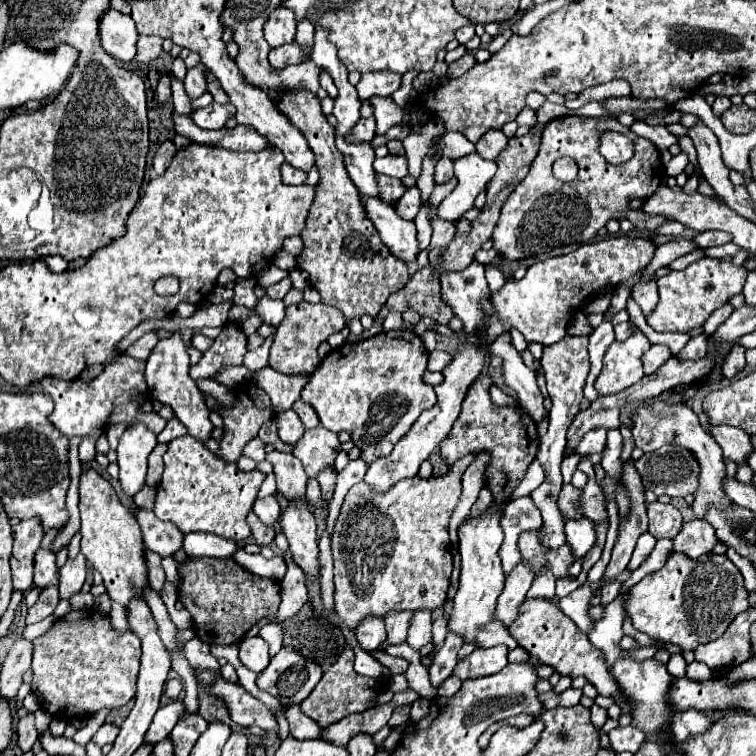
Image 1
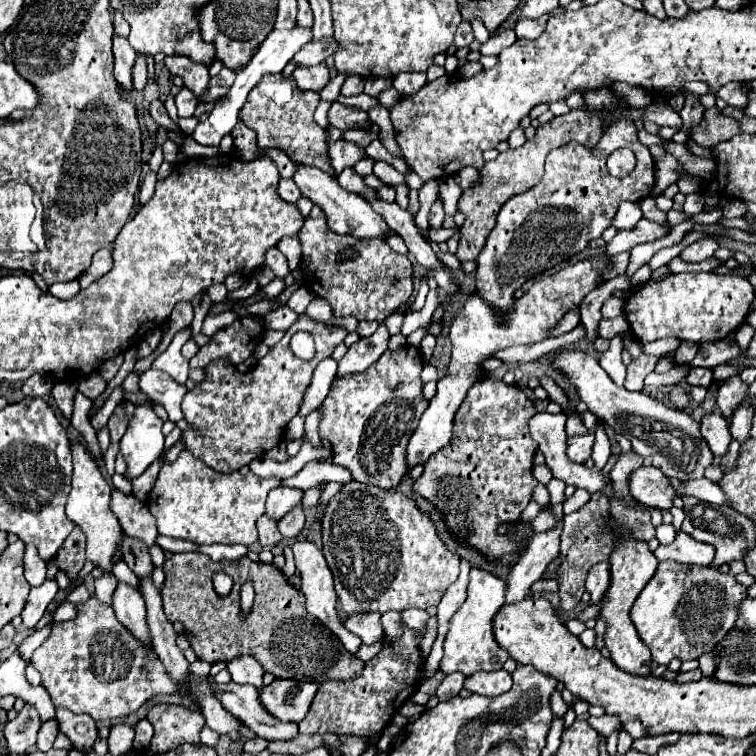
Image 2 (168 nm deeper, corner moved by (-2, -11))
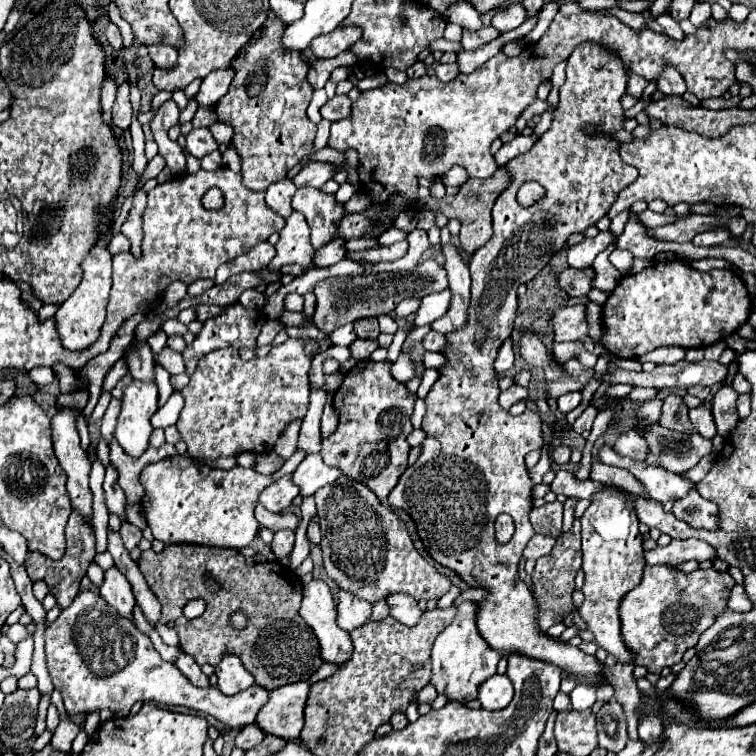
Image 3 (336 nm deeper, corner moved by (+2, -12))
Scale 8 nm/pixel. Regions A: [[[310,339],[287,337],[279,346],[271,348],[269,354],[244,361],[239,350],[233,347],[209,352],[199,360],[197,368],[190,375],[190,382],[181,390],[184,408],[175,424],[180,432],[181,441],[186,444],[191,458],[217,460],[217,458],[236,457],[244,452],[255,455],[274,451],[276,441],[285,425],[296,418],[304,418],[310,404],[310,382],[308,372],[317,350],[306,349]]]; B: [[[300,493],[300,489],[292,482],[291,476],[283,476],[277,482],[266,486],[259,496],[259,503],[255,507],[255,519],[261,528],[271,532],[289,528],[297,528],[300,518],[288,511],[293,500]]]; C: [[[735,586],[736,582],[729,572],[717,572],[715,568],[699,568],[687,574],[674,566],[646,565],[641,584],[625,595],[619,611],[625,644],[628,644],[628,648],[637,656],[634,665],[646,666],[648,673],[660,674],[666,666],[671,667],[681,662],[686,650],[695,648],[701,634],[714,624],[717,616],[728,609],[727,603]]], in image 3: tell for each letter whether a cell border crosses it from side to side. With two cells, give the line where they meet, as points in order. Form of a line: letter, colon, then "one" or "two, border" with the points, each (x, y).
A: one
B: two, border (259, 503), (270, 511), (287, 511)
C: one

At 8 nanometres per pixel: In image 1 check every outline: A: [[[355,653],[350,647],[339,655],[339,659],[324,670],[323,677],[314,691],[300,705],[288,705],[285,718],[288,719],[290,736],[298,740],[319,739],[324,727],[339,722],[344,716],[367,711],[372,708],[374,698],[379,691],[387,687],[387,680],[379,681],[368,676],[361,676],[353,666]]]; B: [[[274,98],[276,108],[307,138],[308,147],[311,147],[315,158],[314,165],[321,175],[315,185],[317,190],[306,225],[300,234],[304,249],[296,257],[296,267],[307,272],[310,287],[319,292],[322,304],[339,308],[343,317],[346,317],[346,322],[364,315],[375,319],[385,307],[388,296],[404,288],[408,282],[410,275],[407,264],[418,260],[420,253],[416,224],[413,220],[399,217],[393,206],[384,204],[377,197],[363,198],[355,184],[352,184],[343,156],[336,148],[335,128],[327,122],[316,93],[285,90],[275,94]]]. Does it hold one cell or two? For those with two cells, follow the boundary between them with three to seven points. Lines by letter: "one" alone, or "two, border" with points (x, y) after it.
A: two, border (300, 705), (304, 713), (323, 727)
B: two, border (363, 198), (364, 210), (379, 238), (393, 255), (406, 264)

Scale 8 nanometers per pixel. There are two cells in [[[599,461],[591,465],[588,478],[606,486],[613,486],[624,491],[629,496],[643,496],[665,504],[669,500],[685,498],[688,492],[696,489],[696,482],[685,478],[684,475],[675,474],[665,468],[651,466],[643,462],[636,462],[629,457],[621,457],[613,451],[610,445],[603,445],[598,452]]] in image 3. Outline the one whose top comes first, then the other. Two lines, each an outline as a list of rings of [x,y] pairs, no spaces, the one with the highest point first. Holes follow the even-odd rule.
[[[603,445],[598,452],[599,461],[610,466],[625,468],[637,477],[647,489],[648,498],[665,504],[669,500],[685,498],[688,492],[696,489],[696,482],[675,474],[665,468],[651,466],[643,462],[636,462],[629,457],[621,457],[613,451],[610,445]]]
[[[598,461],[591,465],[588,478],[592,478],[594,481],[606,486],[617,487],[617,489],[624,491],[624,493],[631,497],[648,497],[647,489],[645,489],[642,482],[637,480],[637,477],[633,476],[625,468],[610,466],[610,464],[604,464],[602,461]]]

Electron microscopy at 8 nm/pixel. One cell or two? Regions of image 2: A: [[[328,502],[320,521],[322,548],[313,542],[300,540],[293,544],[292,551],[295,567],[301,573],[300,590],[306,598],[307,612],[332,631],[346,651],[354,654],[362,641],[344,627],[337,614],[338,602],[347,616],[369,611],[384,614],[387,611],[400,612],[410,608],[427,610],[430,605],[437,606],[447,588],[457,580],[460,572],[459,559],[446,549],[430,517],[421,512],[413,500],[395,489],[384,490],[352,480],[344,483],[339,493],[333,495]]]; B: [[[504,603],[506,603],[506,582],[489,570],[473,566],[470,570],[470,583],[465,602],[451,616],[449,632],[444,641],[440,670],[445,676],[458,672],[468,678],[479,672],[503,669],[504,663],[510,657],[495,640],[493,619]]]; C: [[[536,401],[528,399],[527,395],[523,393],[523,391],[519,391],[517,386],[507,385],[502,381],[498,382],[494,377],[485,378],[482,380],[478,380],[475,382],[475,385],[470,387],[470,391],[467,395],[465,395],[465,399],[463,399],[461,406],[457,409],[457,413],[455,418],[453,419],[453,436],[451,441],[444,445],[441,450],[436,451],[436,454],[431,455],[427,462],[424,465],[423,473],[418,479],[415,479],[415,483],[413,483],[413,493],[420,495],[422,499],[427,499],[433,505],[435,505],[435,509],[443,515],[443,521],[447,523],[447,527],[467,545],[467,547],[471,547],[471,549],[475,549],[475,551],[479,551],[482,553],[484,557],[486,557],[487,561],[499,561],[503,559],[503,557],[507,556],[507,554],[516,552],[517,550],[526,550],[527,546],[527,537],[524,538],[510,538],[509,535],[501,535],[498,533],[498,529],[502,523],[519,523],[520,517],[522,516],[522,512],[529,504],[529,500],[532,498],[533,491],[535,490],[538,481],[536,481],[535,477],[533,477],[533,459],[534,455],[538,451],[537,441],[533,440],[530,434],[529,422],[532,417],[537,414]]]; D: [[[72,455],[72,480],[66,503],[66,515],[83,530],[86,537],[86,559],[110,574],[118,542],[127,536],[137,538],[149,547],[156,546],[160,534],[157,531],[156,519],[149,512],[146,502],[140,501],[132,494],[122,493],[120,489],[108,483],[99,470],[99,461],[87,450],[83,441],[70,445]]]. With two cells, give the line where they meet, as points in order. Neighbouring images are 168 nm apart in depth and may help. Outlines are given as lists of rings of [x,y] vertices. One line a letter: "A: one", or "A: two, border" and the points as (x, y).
A: two, border (322, 548), (321, 552), (333, 577), (333, 587), (339, 601)
B: one
C: one
D: two, border (112, 486), (110, 488), (109, 508), (116, 516), (124, 535)

